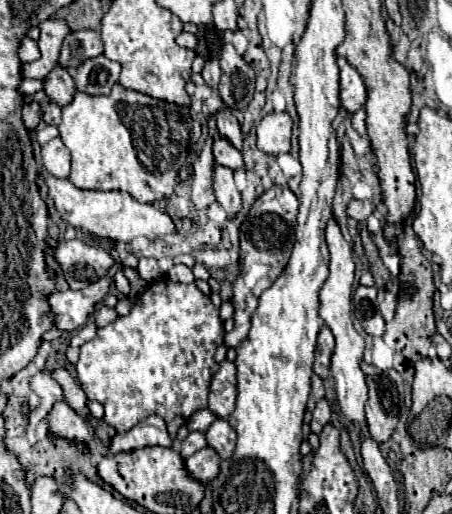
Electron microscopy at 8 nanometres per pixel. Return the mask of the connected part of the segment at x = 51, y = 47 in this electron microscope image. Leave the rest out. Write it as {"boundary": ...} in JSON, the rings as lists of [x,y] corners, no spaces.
{"boundary":[[[47,19],[39,25],[41,37],[39,37],[39,49],[41,49],[41,59],[35,63],[23,65],[23,77],[27,79],[43,79],[51,69],[57,65],[61,43],[65,35],[69,35],[69,27],[61,19]]]}

